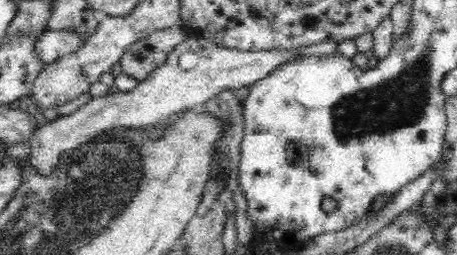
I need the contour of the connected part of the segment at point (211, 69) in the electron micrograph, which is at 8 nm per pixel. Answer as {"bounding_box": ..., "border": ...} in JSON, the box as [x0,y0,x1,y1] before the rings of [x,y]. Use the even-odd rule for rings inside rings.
{"bounding_box":[29,36,339,176],"border":[[[189,36],[188,39],[175,47],[166,58],[165,63],[155,68],[149,77],[128,93],[109,93],[103,98],[93,98],[72,114],[61,116],[37,128],[30,139],[29,154],[31,168],[43,176],[48,176],[53,167],[57,167],[59,159],[72,149],[89,145],[97,136],[115,128],[144,128],[168,124],[181,117],[184,111],[193,110],[197,105],[207,103],[223,91],[234,91],[241,87],[249,88],[265,79],[277,67],[296,59],[309,56],[339,54],[339,42],[328,40],[299,50],[262,50],[240,51],[217,46],[205,39]],[[185,53],[195,53],[199,62],[191,69],[182,69],[179,58]]]}

